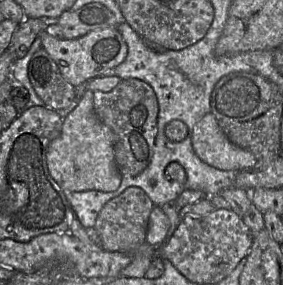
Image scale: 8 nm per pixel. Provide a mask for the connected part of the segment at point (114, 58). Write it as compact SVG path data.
M115 27L96 29L78 39L57 39L45 30L40 33L41 47L57 64L62 76L75 88L85 82L99 78L108 69L118 66L127 57L128 47Z

